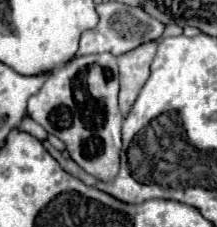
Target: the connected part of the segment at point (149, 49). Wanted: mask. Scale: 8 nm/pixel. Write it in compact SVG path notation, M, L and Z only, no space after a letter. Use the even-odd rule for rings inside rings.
M143 43L137 49L119 55L119 73L121 73L121 91L119 91L119 109L123 117L131 111L131 105L135 103L135 97L139 95L139 89L145 85L149 73L151 73L151 61L157 53L157 45Z

